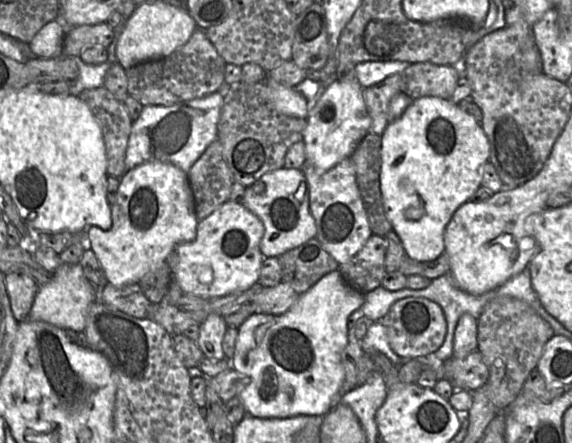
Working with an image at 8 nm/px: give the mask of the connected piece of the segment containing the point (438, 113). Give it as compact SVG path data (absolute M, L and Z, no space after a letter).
M424 96L413 100L410 106L396 120L390 121L381 134L381 169L380 189L385 214L392 224L393 230L400 238L406 255L416 261L432 261L445 253L444 232L452 216L464 203L470 201L472 196L481 186L483 167L489 162L490 144L485 131L473 116L463 111L458 104L435 96Z

